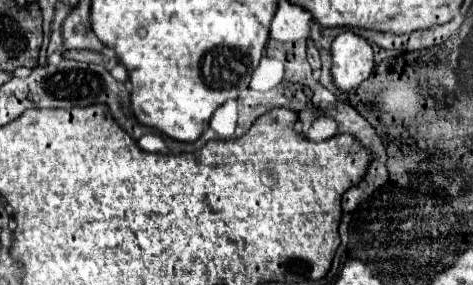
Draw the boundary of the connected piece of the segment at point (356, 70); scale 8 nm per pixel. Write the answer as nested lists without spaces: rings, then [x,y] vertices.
[[[352,30],[336,36],[332,42],[332,76],[340,90],[360,86],[374,68],[374,50],[370,42]]]

